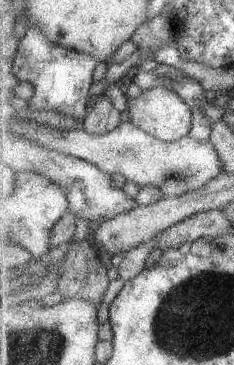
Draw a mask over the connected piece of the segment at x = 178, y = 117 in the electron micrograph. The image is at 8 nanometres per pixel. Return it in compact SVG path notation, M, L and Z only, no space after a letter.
M151 88L151 90L142 91L135 100L127 99L127 111L129 112L129 120L135 123L137 128L159 138L163 142L173 142L187 137L191 132L191 107L183 100L179 93L173 92L171 89Z

